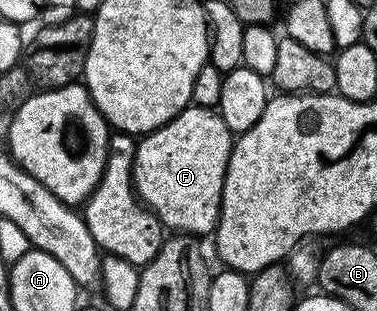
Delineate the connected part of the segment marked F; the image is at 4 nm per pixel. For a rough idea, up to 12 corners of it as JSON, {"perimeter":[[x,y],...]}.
{"perimeter":[[195,106],[141,135],[132,185],[165,229],[211,237],[234,133]]}

